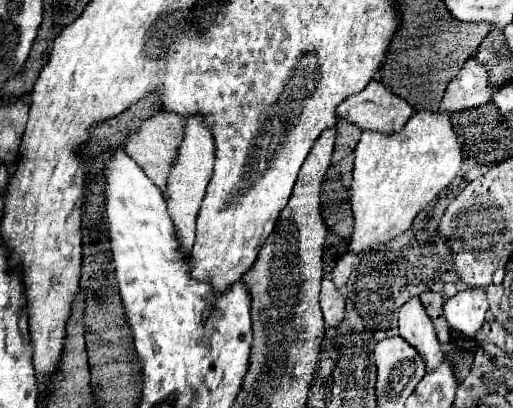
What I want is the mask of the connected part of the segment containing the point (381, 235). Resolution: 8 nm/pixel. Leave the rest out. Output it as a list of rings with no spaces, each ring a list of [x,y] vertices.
[[[426,109],[416,111],[404,125],[400,133],[372,133],[362,131],[362,137],[354,149],[354,181],[352,181],[352,215],[354,215],[354,233],[350,237],[350,251],[370,251],[384,243],[388,243],[392,237],[404,233],[414,217],[444,189],[450,185],[450,181],[456,177],[456,173],[462,167],[462,147],[458,143],[458,137],[452,129],[450,115],[448,113],[428,113]]]

